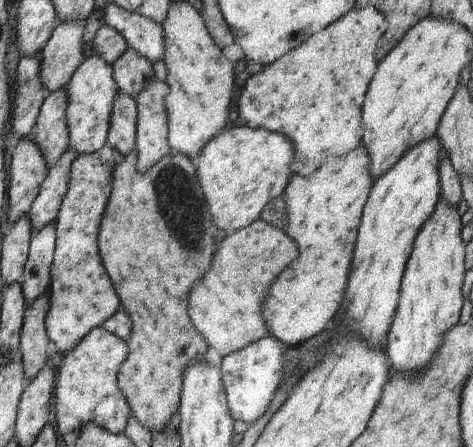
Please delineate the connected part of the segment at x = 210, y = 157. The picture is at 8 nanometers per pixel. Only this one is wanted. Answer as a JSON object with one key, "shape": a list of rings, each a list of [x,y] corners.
{"shape":[[[243,125],[214,136],[190,161],[196,168],[212,223],[229,235],[259,219],[264,204],[282,195],[293,176],[294,156],[285,136]]]}

